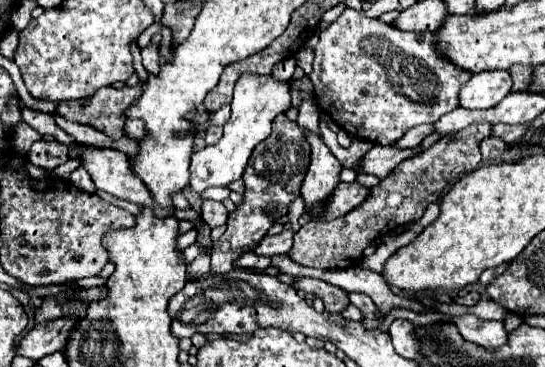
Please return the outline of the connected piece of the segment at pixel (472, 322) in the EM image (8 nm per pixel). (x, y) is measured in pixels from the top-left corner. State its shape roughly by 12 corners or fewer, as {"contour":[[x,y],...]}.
{"contour":[[474,314],[448,320],[464,340],[482,348],[508,342],[502,320],[482,320]]}

